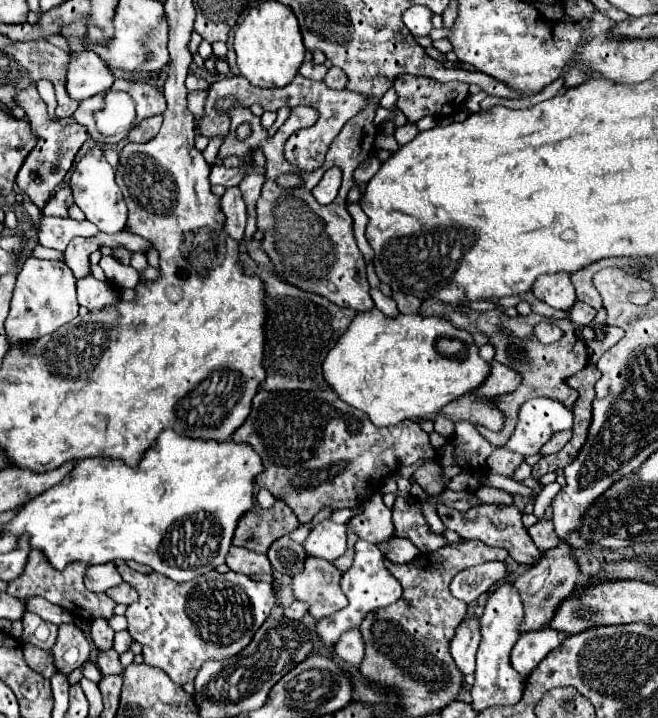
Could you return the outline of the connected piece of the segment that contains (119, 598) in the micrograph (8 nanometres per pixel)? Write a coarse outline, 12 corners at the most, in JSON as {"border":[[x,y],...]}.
{"border":[[128,582],[106,592],[118,604],[132,604],[138,592]]}

